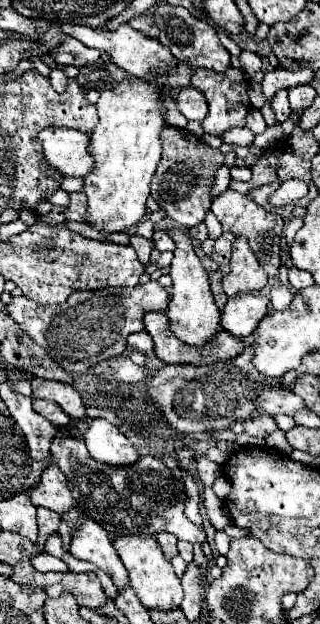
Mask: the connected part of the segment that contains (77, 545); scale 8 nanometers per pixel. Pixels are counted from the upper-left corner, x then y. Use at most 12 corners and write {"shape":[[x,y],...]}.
{"shape":[[77,507],[61,519],[73,529],[71,555],[95,563],[117,587],[127,571],[105,529]]}

